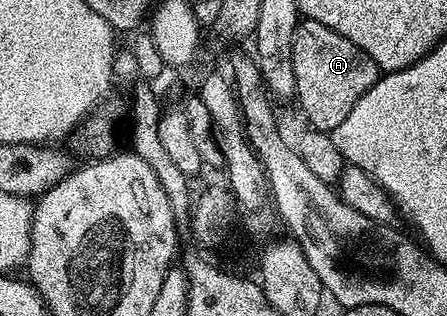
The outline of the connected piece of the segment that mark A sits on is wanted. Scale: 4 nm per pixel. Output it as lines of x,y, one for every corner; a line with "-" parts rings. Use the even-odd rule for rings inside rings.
308,18
298,19
295,34
291,38
291,54
295,70
296,103
301,103
301,112
306,116
308,127
318,128
330,134
351,114
351,106
371,90
379,78
377,63
355,42
343,38
335,30

